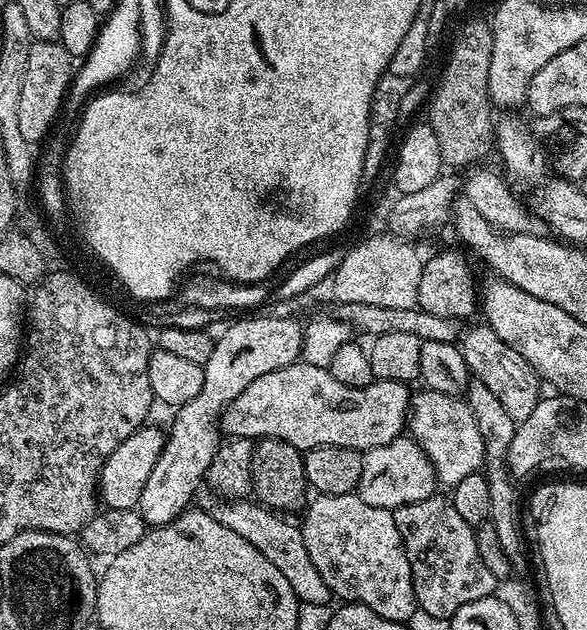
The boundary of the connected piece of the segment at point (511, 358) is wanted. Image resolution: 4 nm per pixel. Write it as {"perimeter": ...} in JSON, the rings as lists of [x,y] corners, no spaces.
{"perimeter":[[[487,325],[472,327],[469,331],[467,328],[463,332],[458,346],[469,372],[475,378],[481,379],[497,394],[498,401],[502,401],[506,413],[510,413],[510,417],[514,417],[516,424],[526,421],[526,417],[530,417],[530,413],[534,413],[534,405],[538,405],[538,401],[542,398],[542,391],[540,391],[542,380],[535,369],[528,364],[526,357],[522,357],[522,353],[518,353],[518,349],[510,349],[510,345],[506,345],[506,341],[499,339],[492,332],[492,328]]]}

